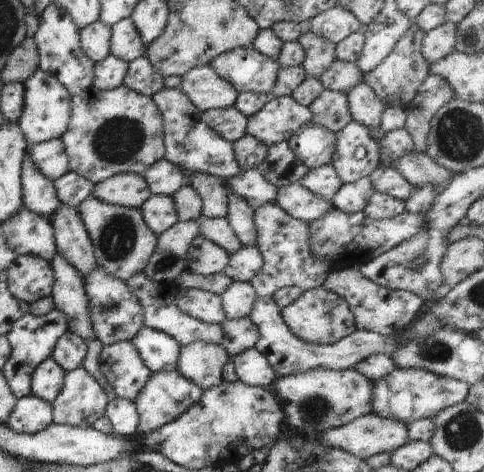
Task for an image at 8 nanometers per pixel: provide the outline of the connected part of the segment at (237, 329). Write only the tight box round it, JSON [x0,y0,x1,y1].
[220,317,259,358]

